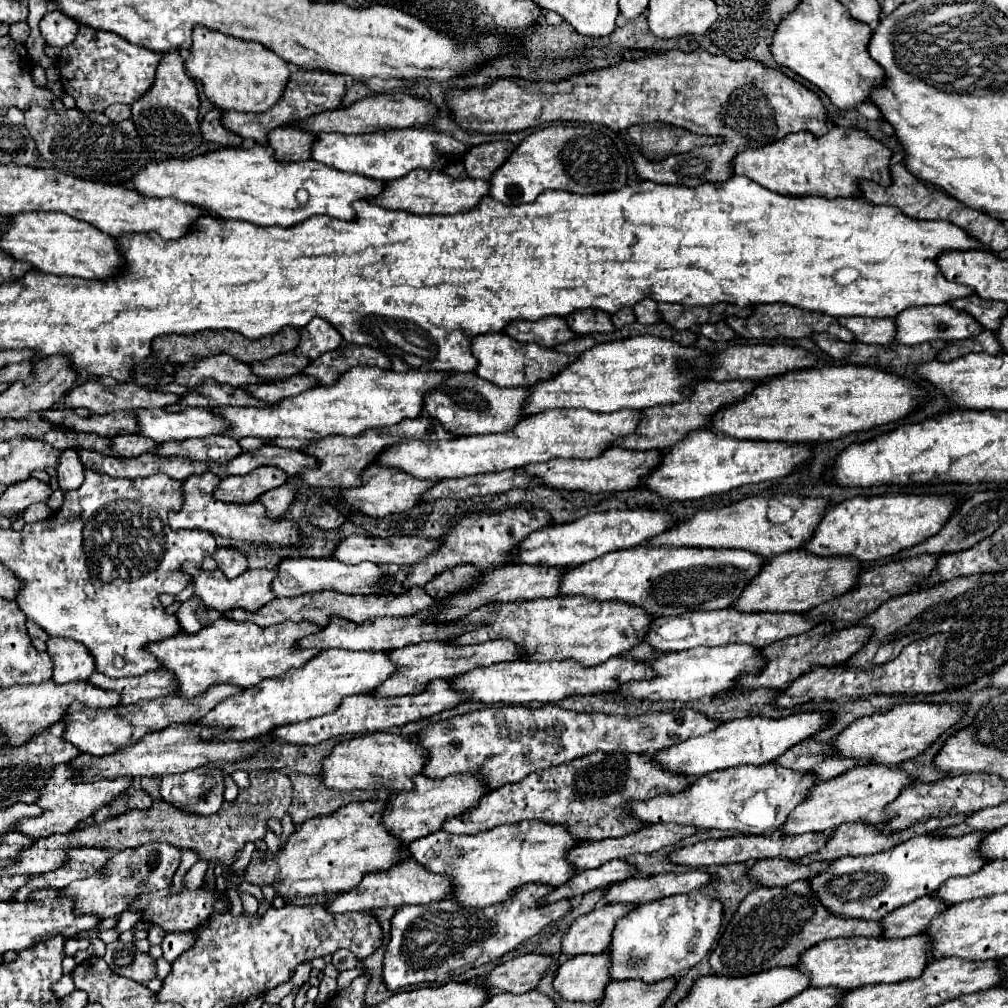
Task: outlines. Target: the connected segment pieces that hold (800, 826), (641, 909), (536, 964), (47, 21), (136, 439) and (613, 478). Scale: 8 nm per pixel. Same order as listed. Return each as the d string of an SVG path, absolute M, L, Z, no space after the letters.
M879 764L857 766L853 772L843 772L841 776L817 782L809 788L805 800L789 814L785 824L779 828L781 836L789 834L805 834L805 832L829 832L845 822L863 822L863 824L879 824L885 820L883 808L895 800L895 796L909 786L907 772L899 768L885 768Z
M699 890L635 906L615 924L607 950L611 968L609 978L641 980L645 984L679 978L685 970L693 968L707 956L719 934L721 916L721 902Z
M523 954L515 960L507 960L495 966L487 978L481 978L477 984L489 988L489 992L511 992L523 994L537 986L545 970L553 964L549 956L541 954Z
M57 10L47 12L41 18L39 26L41 26L41 34L43 34L45 42L49 46L59 46L59 48L71 44L75 40L77 30L79 30L79 24L73 18L65 16L65 14L57 12Z
M137 434L107 436L107 438L113 444L113 452L117 452L117 456L139 456L139 454L151 452L157 446L157 442L145 436L137 436Z
M609 448L597 458L589 460L549 460L549 464L531 464L529 468L521 468L535 476L543 486L553 490L583 490L589 494L599 492L619 492L637 488L639 480L651 472L651 468L659 462L659 450L625 450L625 448Z

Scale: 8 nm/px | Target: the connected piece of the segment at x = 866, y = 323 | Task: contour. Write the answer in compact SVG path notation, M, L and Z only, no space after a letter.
M843 316L839 320L841 326L851 330L855 334L855 340L861 340L866 344L887 345L895 341L894 319L873 319L873 320L849 320Z

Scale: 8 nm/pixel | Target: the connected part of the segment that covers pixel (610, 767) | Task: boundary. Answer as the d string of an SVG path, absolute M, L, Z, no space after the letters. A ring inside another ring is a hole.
M595 752L585 758L577 758L569 764L559 764L557 768L549 768L549 772L539 772L539 774L531 772L529 776L525 776L525 780L521 780L517 784L505 784L497 790L487 792L475 808L471 808L469 812L463 812L463 816L453 816L453 818L445 820L443 830L451 832L451 834L479 834L483 830L491 830L501 824L517 824L521 820L541 820L547 824L565 826L571 832L571 836L575 836L577 840L601 840L601 838L625 836L633 830L639 830L645 824L623 814L621 804L625 804L627 800L649 800L659 794L677 794L677 792L685 790L687 786L689 786L689 780L685 776L673 776L671 772L665 772L651 760L651 756L623 754L623 752L617 752L617 754ZM571 804L577 804L577 816L575 816L577 822L571 822L571 818L573 818Z

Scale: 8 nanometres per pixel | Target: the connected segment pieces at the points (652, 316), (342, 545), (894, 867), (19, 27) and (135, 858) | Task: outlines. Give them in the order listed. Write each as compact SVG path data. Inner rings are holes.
M641 300L639 304L633 306L633 310L637 316L637 322L641 322L641 324L655 324L659 320L657 304L653 300Z
M353 534L335 546L333 558L353 566L365 560L377 566L383 566L383 564L407 566L417 560L423 560L437 546L439 546L439 540L425 540L417 536L373 538L373 536Z
M981 832L961 838L915 836L891 850L873 856L839 858L831 862L827 870L809 878L809 884L821 904L833 916L879 922L891 910L935 892L945 880L977 872L985 864L985 860L977 856L977 846L983 836L985 834Z
M17 22L17 24L13 24L9 36L11 36L15 42L25 44L25 40L29 38L29 26L27 26L27 22Z
M151 842L151 844L143 844L141 848L127 848L117 852L109 860L109 864L101 868L101 872L95 872L85 880L75 880L67 888L63 888L61 894L75 900L73 912L93 912L95 916L101 916L101 918L113 918L125 912L125 908L135 900L135 896L139 894L137 890L139 886L143 888L149 886L149 890L167 888L171 884L169 880L173 878L179 866L179 860L181 860L179 848L165 842Z

